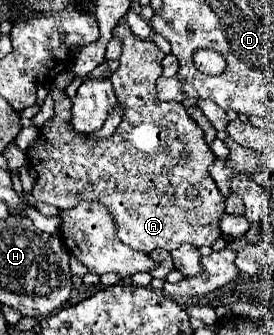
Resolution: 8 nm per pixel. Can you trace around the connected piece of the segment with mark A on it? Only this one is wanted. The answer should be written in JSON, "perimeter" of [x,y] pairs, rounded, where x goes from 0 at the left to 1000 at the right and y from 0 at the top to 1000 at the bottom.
{"perimeter":[[[438,69],[416,87],[416,110],[445,116],[445,164],[438,200],[409,218],[401,242],[416,254],[416,278],[431,307],[453,313],[445,367],[394,415],[336,415],[307,397],[255,385],[263,307],[234,266],[190,260],[182,284],[197,296],[197,343],[175,355],[124,433],[102,445],[102,475],[117,504],[131,510],[131,552],[117,564],[117,588],[146,606],[197,612],[212,624],[255,624],[292,600],[358,600],[387,618],[387,630],[416,648],[431,713],[453,731],[474,731],[489,749],[555,755],[562,743],[650,743],[664,725],[693,731],[774,731],[803,707],[796,660],[818,642],[818,588],[788,564],[759,499],[781,481],[766,433],[745,421],[737,385],[642,301],[584,301],[569,290],[569,236],[591,224],[591,176],[599,158],[569,140],[562,122],[518,122],[496,110],[474,81]]]}

